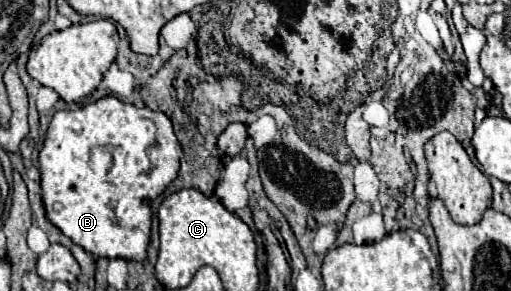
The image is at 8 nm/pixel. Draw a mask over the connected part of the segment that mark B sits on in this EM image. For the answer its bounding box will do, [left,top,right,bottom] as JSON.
[39,95,181,261]

